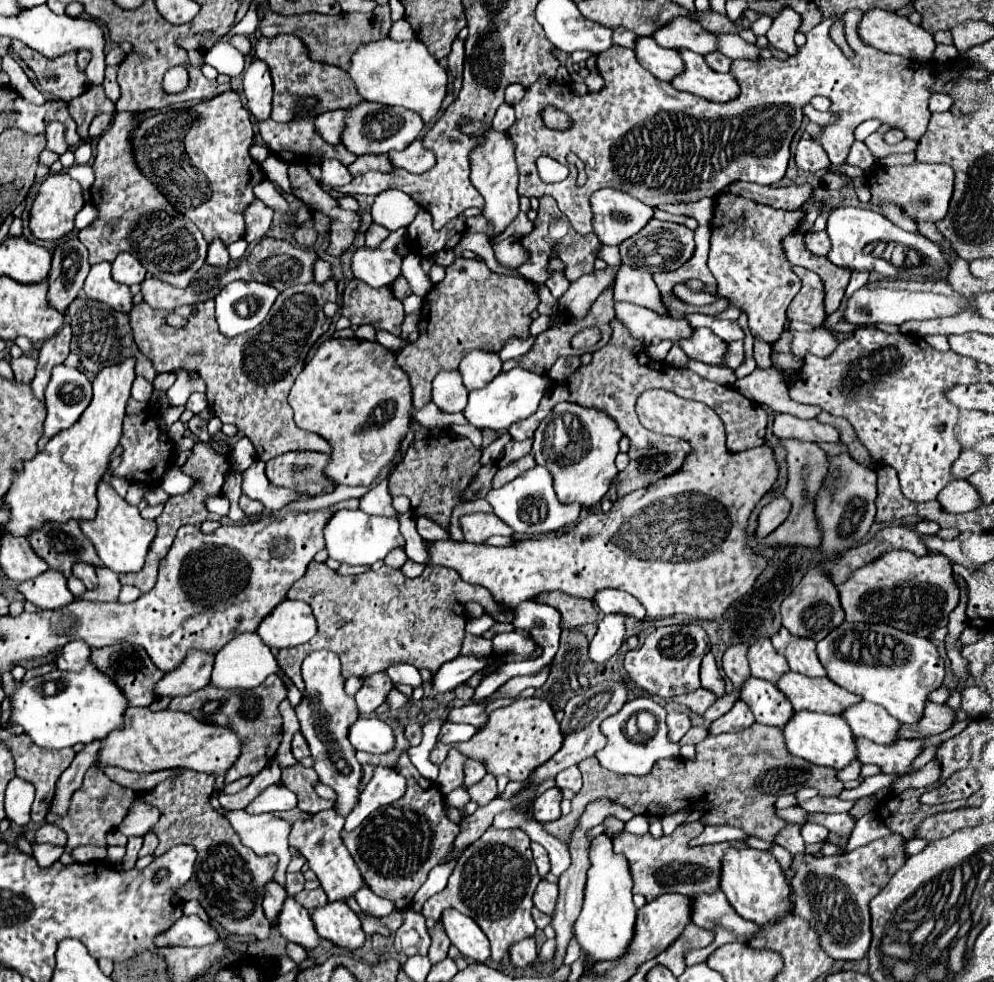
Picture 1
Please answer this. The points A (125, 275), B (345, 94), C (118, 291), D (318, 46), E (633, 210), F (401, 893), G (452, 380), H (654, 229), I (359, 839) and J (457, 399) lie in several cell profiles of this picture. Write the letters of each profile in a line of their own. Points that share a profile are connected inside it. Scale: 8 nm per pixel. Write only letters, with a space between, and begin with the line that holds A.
A
B
C
D
E
F I
G J
H

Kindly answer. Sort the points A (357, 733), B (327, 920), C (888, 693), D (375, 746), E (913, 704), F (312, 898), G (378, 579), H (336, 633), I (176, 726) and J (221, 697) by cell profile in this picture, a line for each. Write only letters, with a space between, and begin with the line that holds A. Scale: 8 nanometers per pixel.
A D
B
C E
F
G H
I
J

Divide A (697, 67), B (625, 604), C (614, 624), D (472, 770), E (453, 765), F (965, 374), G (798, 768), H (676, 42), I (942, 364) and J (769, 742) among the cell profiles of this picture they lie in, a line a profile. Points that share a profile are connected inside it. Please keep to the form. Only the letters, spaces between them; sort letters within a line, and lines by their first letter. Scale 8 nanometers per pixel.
A
B
C
D
E
F I
G J
H

